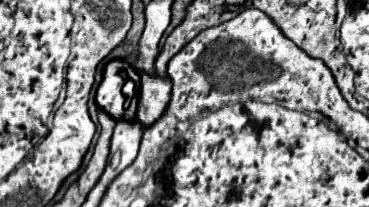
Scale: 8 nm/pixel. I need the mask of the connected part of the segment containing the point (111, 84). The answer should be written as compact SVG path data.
M115 58L115 60L107 62L107 66L103 68L103 80L101 80L99 88L97 88L97 104L99 104L99 108L109 112L115 120L119 120L119 118L136 118L138 106L139 91L136 92L127 109L125 96L121 92L123 84L125 84L125 78L119 76L121 68L127 70L129 78L135 76L135 70L131 68L131 64L127 64L127 60Z

